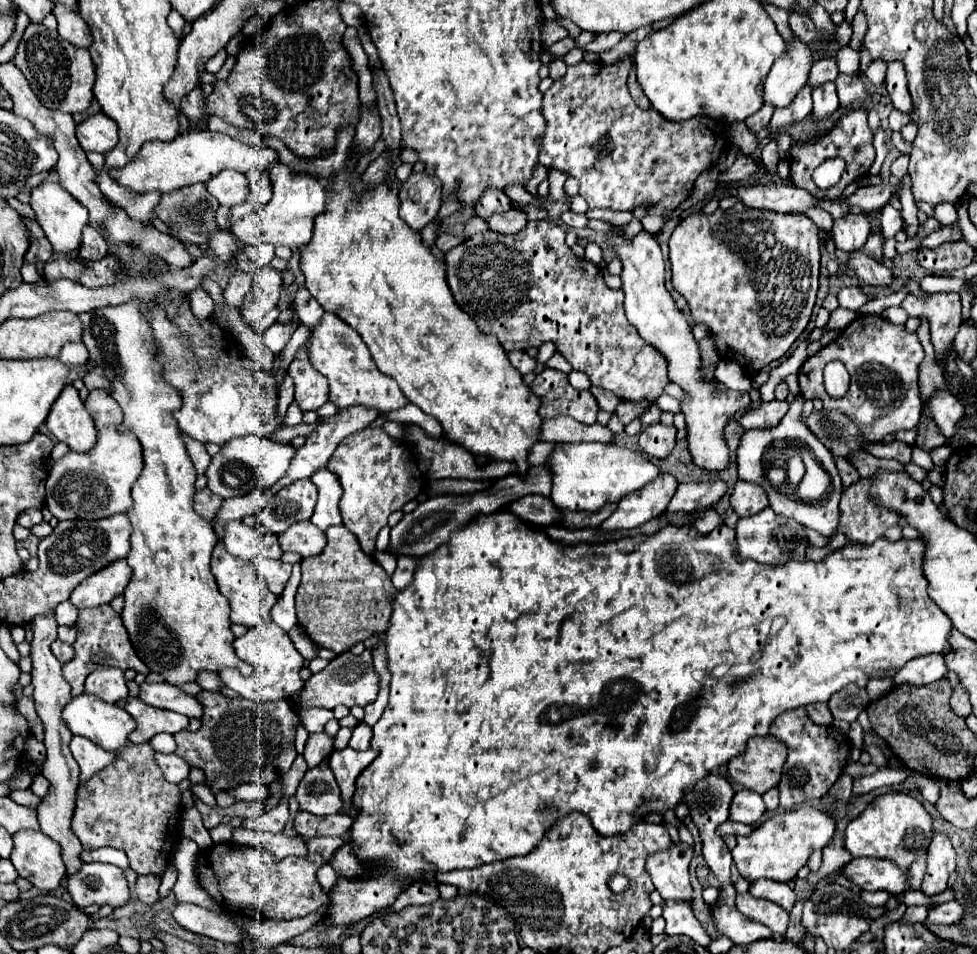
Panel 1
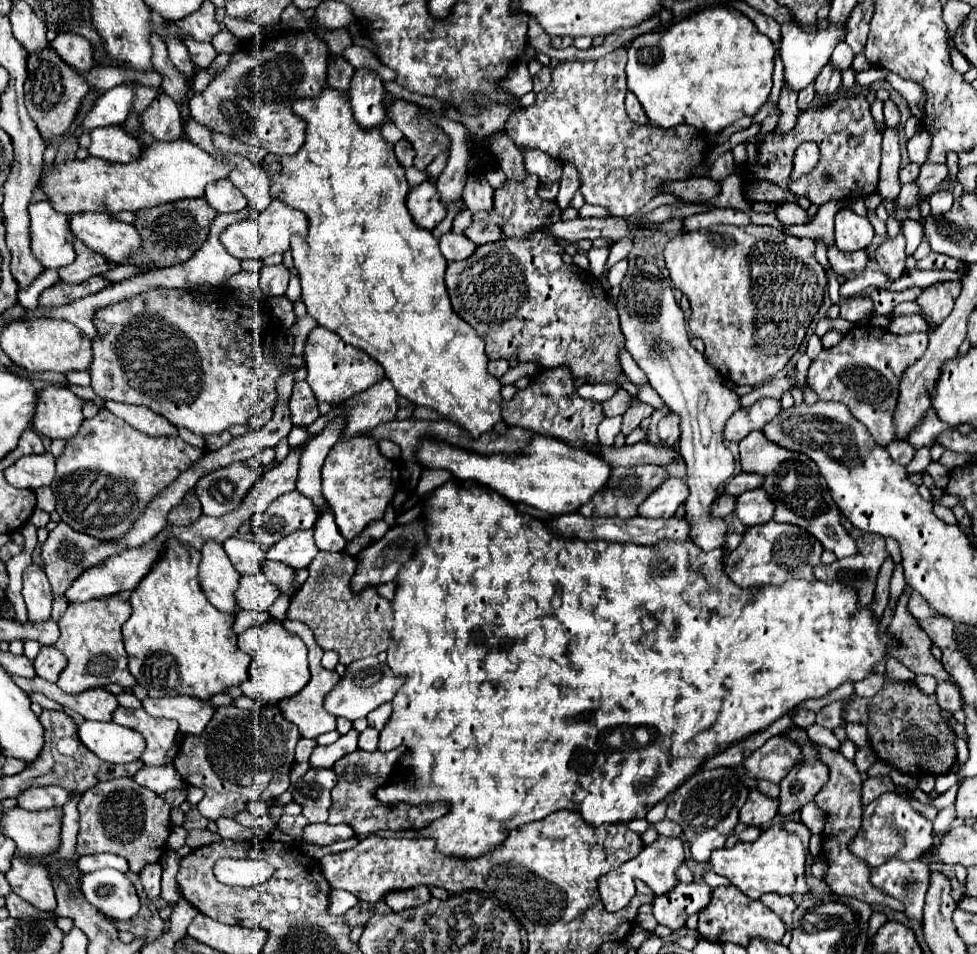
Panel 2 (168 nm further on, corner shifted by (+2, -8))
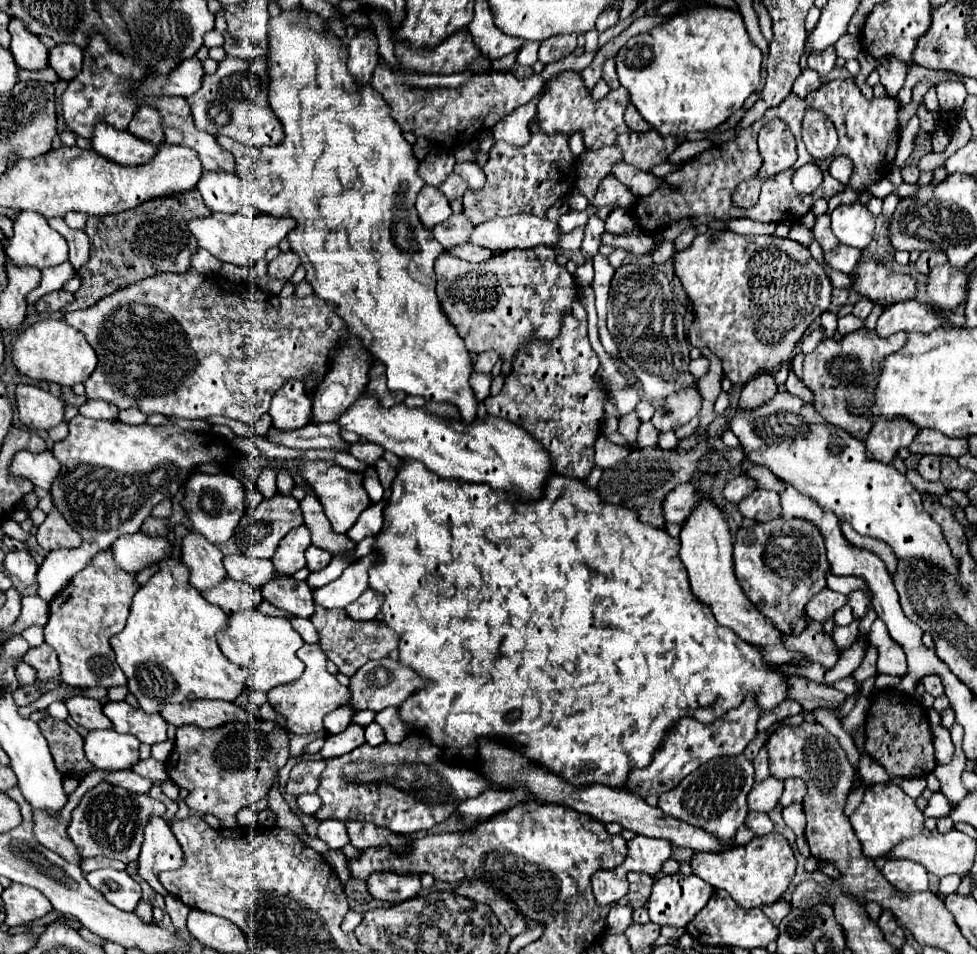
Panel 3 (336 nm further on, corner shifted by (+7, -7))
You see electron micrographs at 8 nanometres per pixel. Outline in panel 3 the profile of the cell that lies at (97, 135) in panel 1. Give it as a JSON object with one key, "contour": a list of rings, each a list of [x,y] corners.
{"contour":[[[97,124],[93,134],[93,150],[107,156],[111,162],[121,166],[141,166],[155,156],[155,146],[133,136],[131,132],[115,130],[109,124]]]}

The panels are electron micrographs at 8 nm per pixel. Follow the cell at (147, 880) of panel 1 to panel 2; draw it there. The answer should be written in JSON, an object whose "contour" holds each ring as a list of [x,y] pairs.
{"contour":[[[160,863],[146,865],[146,867],[142,869],[142,873],[140,873],[140,881],[142,881],[144,893],[146,893],[150,899],[160,897],[160,875],[162,875]]]}

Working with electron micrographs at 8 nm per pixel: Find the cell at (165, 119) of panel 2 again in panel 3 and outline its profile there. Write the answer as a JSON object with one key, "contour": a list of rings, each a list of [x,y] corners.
{"contour":[[[143,106],[135,112],[127,130],[131,134],[135,134],[137,138],[151,142],[153,146],[159,146],[165,138],[163,130],[161,130],[161,116],[157,114],[157,110],[147,108],[147,106]]]}

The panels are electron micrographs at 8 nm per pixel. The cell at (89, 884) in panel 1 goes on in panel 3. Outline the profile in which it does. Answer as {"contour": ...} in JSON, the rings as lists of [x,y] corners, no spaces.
{"contour":[[[93,870],[87,874],[87,882],[121,910],[131,912],[141,900],[141,886],[127,872]]]}

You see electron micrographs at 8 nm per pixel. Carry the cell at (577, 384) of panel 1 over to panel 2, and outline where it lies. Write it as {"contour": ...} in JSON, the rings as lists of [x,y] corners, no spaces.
{"contour":[[[594,383],[594,385],[580,385],[578,387],[578,395],[582,399],[592,399],[592,401],[606,401],[608,397],[612,397],[616,393],[616,385],[612,383]]]}

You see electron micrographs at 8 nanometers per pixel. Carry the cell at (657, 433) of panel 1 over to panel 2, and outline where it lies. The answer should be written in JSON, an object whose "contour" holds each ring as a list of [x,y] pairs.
{"contour":[[[668,413],[666,417],[662,417],[662,421],[658,423],[658,437],[660,437],[660,445],[666,447],[674,447],[678,437],[680,437],[680,419],[674,413]]]}

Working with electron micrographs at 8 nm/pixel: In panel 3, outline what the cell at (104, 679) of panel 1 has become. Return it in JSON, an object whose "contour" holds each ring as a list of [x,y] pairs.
{"contour":[[[73,696],[65,702],[69,708],[69,716],[83,728],[87,730],[101,730],[101,728],[111,728],[111,720],[103,714],[103,706],[85,696]]]}

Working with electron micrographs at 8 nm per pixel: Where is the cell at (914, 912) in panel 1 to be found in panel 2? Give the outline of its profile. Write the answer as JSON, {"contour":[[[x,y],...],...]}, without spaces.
{"contour":[[[886,861],[880,867],[870,869],[870,883],[886,895],[902,901],[906,917],[922,921],[924,895],[928,889],[930,869],[922,861]]]}

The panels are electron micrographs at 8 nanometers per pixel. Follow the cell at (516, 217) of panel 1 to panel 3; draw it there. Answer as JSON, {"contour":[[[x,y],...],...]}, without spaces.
{"contour":[[[453,214],[449,220],[437,224],[433,230],[433,238],[445,248],[455,248],[459,244],[465,244],[473,232],[473,224],[465,214]]]}

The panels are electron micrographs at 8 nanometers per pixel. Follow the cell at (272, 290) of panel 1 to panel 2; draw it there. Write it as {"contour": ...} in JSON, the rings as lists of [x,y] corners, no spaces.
{"contour":[[[284,265],[278,267],[262,267],[260,269],[260,291],[264,297],[274,297],[274,295],[284,295],[288,287],[290,271]]]}

